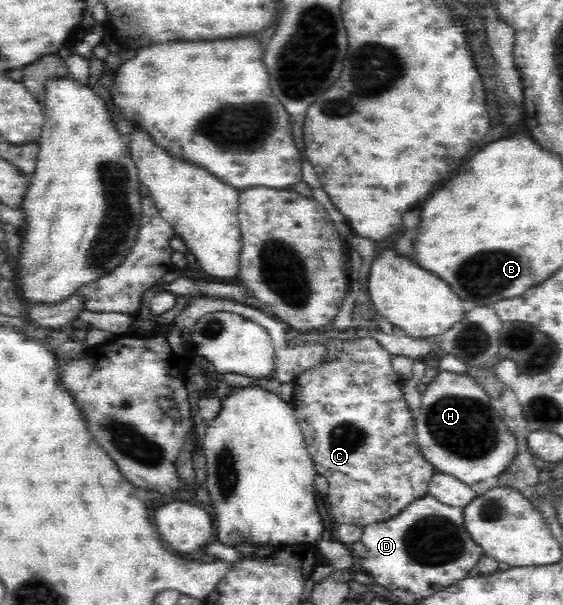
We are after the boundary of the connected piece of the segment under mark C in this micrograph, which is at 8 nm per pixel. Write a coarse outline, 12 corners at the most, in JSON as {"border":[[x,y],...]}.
{"border":[[327,338],[291,404],[335,521],[428,495],[404,378]]}

